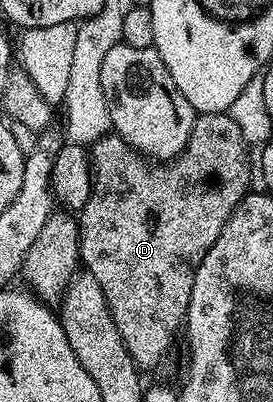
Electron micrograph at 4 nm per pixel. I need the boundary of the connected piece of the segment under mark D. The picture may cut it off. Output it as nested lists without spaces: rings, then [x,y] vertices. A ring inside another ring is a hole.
[[[225,112],[197,114],[194,118],[192,135],[188,139],[188,143],[182,148],[182,154],[174,158],[172,163],[148,164],[147,158],[143,157],[137,149],[133,149],[126,140],[113,131],[89,146],[88,152],[92,166],[92,184],[88,195],[88,203],[84,203],[78,217],[81,264],[84,266],[85,272],[90,273],[92,279],[96,279],[96,283],[100,283],[100,291],[104,291],[104,299],[108,299],[108,307],[112,311],[116,331],[120,331],[120,339],[124,339],[124,347],[128,347],[128,355],[139,369],[149,371],[149,369],[156,368],[165,359],[166,352],[174,345],[174,336],[177,333],[179,336],[180,330],[183,328],[188,303],[192,295],[194,276],[204,259],[204,255],[208,255],[212,243],[216,243],[216,239],[220,239],[220,231],[224,231],[224,223],[228,223],[232,211],[236,211],[238,204],[245,199],[247,193],[251,192],[250,166],[252,158],[250,158],[250,153],[252,153],[252,149],[251,146],[246,144],[244,131],[240,131],[240,127],[236,127],[236,119],[232,119],[229,112]]]

